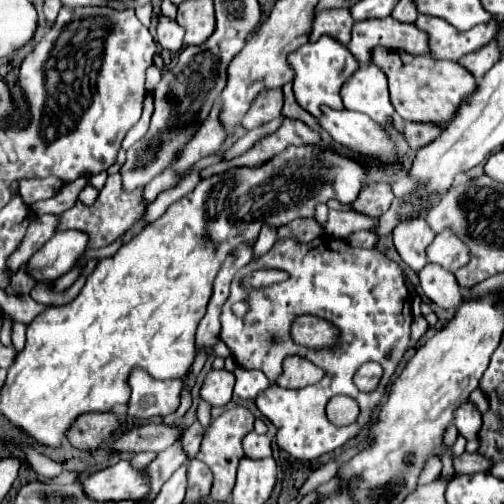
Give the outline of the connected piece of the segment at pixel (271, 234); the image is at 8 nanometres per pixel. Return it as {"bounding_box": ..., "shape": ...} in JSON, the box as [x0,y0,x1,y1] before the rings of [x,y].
{"bounding_box":[253,229,277,259],"shape":[[[263,229],[263,233],[259,233],[259,241],[253,247],[253,257],[259,259],[261,255],[265,255],[273,247],[275,241],[277,241],[277,231],[275,229]]]}

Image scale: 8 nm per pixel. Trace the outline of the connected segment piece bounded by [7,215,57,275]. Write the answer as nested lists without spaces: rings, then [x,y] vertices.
[[[41,215],[37,219],[31,221],[27,235],[23,237],[23,241],[17,245],[17,249],[7,257],[7,269],[11,269],[9,273],[15,275],[19,271],[19,267],[45,243],[55,235],[55,225],[57,225],[57,217],[55,215]]]

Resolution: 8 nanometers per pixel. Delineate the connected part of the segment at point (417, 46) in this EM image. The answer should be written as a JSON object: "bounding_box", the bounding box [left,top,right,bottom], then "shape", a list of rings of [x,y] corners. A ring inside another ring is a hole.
{"bounding_box":[347,17,429,65],"shape":[[[393,17],[355,23],[355,33],[347,45],[353,57],[369,65],[371,49],[377,45],[387,49],[403,49],[415,55],[429,55],[429,37],[413,23],[401,23]]]}

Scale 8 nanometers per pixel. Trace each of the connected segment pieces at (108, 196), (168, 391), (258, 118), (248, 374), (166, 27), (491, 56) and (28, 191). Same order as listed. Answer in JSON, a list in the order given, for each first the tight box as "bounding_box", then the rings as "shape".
[{"bounding_box":[57,173,147,251],"shape":[[[115,173],[115,175],[109,175],[105,187],[101,189],[95,205],[91,207],[85,207],[77,201],[75,207],[67,209],[65,213],[59,215],[59,225],[57,225],[57,231],[69,231],[69,229],[77,229],[77,231],[83,231],[89,235],[89,243],[87,243],[87,251],[91,249],[101,249],[101,247],[107,247],[111,245],[117,237],[125,235],[145,213],[147,209],[147,203],[143,199],[143,187],[135,189],[135,191],[127,191],[123,187],[123,181],[121,181],[121,173]]]},{"bounding_box":[127,369,181,419],"shape":[[[133,369],[129,375],[131,397],[127,403],[127,415],[135,419],[151,419],[171,415],[179,407],[181,381],[157,381],[143,369]]]},{"bounding_box":[241,89,283,131],"shape":[[[267,89],[263,91],[255,101],[253,105],[249,107],[247,115],[243,117],[241,125],[249,131],[249,129],[255,129],[259,125],[265,125],[269,123],[271,119],[277,119],[281,117],[281,107],[283,107],[283,93],[281,89]]]},{"bounding_box":[235,367,269,399],"shape":[[[237,367],[235,371],[237,383],[235,383],[235,395],[239,395],[241,399],[255,399],[261,391],[265,391],[269,387],[267,377],[263,377],[263,373],[259,371],[249,371],[243,367]]]},{"bounding_box":[157,15,183,55],"shape":[[[159,15],[157,41],[159,41],[159,45],[165,47],[171,55],[175,55],[175,53],[179,53],[179,51],[183,49],[183,29],[181,29],[175,21]]]},{"bounding_box":[459,41,501,81],"shape":[[[491,41],[489,45],[481,47],[479,51],[473,51],[465,57],[459,59],[459,65],[463,65],[467,71],[471,71],[471,75],[479,81],[501,57],[501,49],[497,47],[495,41]]]},{"bounding_box":[19,177,63,205],"shape":[[[47,177],[47,179],[23,179],[19,181],[19,193],[25,203],[33,205],[43,199],[55,197],[63,189],[63,181],[57,177]]]}]

